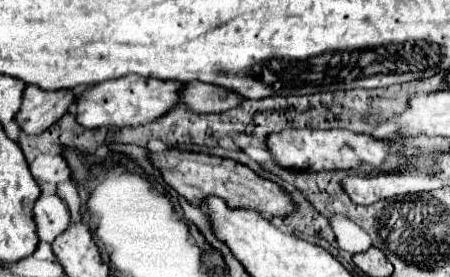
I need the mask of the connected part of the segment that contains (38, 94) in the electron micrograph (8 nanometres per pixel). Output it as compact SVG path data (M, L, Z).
M26 86L24 102L16 114L16 122L28 134L42 134L74 104L76 94L72 90L42 90L38 86Z

